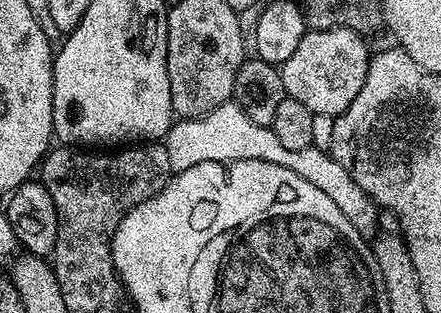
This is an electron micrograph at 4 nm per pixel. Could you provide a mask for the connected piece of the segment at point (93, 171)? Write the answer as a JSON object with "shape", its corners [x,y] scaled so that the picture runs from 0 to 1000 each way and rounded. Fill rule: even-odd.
{"shape":[[[340,450],[329,463],[286,463],[261,479],[268,482],[261,495],[211,495],[204,482],[211,479],[132,463],[104,486],[104,505],[91,524],[91,581],[104,594],[109,617],[118,617],[127,661],[141,661],[141,687],[159,687],[150,764],[177,764],[177,751],[259,751],[259,735],[283,687],[308,655],[363,617],[390,556],[376,473],[358,450]]]}

